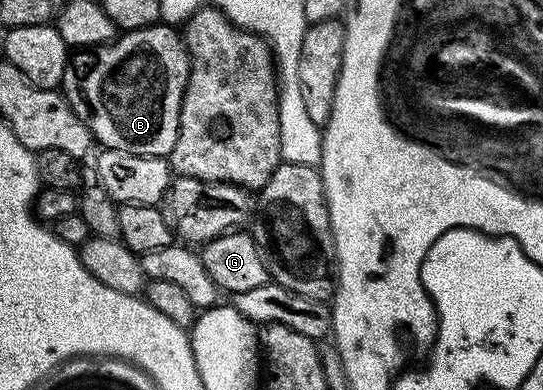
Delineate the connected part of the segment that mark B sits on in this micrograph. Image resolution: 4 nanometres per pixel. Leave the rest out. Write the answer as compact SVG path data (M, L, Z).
M155 25L145 27L144 29L136 29L135 31L124 31L101 47L78 49L69 56L66 68L64 69L64 77L62 78L60 90L62 94L65 95L68 105L74 110L76 115L80 117L80 121L84 121L84 125L88 125L91 136L93 136L97 142L98 139L102 142L101 146L103 148L111 147L112 149L124 149L128 153L136 153L137 155L166 157L169 156L170 151L176 145L178 130L180 129L182 94L185 93L186 87L190 84L190 52L186 50L183 36L179 34L179 32L177 35L174 31L177 30L170 25Z

